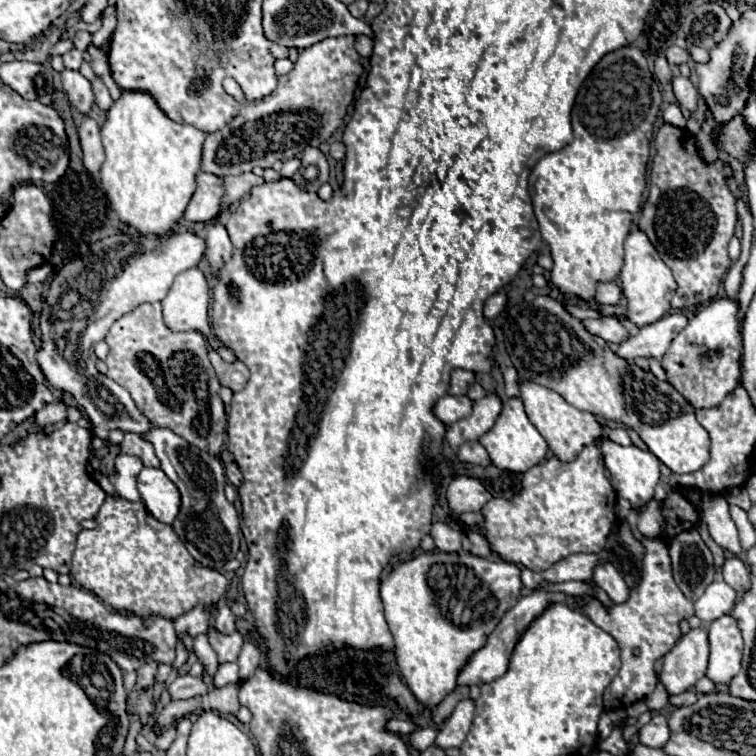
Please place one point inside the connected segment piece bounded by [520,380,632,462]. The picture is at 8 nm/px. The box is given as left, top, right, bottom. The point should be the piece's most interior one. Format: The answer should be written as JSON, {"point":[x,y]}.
{"point":[567,430]}

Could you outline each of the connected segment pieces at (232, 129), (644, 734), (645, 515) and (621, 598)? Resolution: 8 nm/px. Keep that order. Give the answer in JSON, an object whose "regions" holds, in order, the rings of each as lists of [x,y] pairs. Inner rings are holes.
{"regions":[[[[338,36],[338,38],[326,38],[322,42],[304,48],[294,64],[294,70],[278,78],[278,88],[270,96],[256,102],[242,102],[240,114],[230,122],[230,126],[206,136],[202,170],[212,172],[216,176],[236,176],[242,172],[250,172],[254,166],[272,168],[274,160],[284,162],[302,154],[306,146],[318,148],[320,144],[324,144],[342,126],[346,108],[352,104],[360,76],[364,74],[364,68],[360,64],[360,54],[356,52],[354,42],[356,36]]],[[[648,722],[640,730],[640,742],[650,748],[662,748],[670,738],[668,722]]],[[[650,500],[642,510],[638,510],[638,528],[644,538],[662,538],[664,536],[664,516],[662,504],[658,500]]],[[[602,564],[594,570],[594,584],[600,586],[614,604],[624,604],[630,598],[630,588],[612,564]]]]}

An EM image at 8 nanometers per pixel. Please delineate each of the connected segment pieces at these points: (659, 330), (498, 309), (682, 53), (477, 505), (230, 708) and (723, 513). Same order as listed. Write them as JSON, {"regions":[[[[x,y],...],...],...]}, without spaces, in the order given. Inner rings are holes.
{"regions":[[[[666,314],[664,318],[660,318],[654,324],[648,324],[644,328],[640,328],[640,332],[636,336],[630,336],[628,340],[624,340],[618,350],[616,356],[624,358],[626,362],[634,362],[636,358],[656,358],[660,360],[668,346],[672,344],[674,336],[688,324],[688,318],[684,314]]],[[[499,292],[496,295],[492,295],[485,302],[484,316],[489,320],[496,318],[504,310],[506,303],[507,296],[505,293]]],[[[670,46],[668,50],[666,50],[666,60],[670,62],[670,64],[682,64],[682,62],[688,62],[688,52],[684,50],[684,48],[678,48],[678,46]]],[[[468,476],[454,478],[446,488],[448,508],[452,510],[454,516],[460,516],[464,512],[478,512],[490,498],[492,496],[482,486],[482,482]]],[[[226,684],[222,688],[210,688],[208,690],[208,700],[210,700],[210,708],[220,712],[220,714],[238,714],[238,688],[240,684]]],[[[690,490],[688,500],[700,512],[700,520],[708,526],[708,532],[714,542],[732,554],[740,554],[740,536],[734,520],[730,518],[728,502],[718,494],[706,494],[700,490]]]]}

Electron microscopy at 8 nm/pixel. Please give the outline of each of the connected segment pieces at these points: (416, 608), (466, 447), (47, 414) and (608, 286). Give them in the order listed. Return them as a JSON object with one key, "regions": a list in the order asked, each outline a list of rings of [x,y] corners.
{"regions":[[[[422,552],[398,560],[380,582],[384,616],[394,636],[400,674],[414,696],[434,708],[456,688],[456,676],[468,656],[486,644],[488,634],[520,598],[520,568],[470,552]]],[[[464,442],[458,448],[458,458],[462,462],[472,462],[472,464],[482,464],[482,466],[490,464],[490,458],[488,458],[486,450],[478,442]]],[[[58,402],[58,404],[48,404],[44,406],[40,412],[36,412],[34,416],[34,428],[46,428],[50,424],[58,424],[66,420],[66,404]]],[[[604,282],[598,286],[596,290],[596,302],[598,304],[618,304],[622,298],[622,292],[620,292],[620,286],[616,282]]]]}

